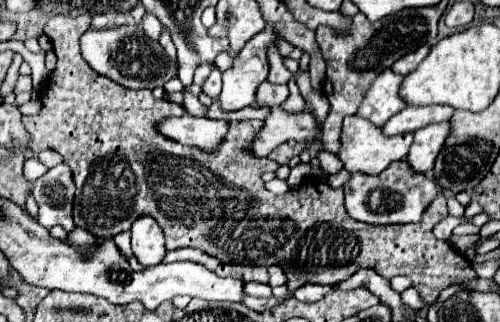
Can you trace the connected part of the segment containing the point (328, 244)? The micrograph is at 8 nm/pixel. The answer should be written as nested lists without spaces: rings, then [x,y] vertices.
[[[89,16],[49,18],[45,24],[45,34],[51,38],[53,50],[59,58],[57,68],[49,76],[49,84],[41,94],[41,114],[23,116],[23,126],[31,134],[31,148],[57,150],[73,172],[77,184],[73,220],[77,226],[89,230],[97,238],[113,238],[115,234],[129,230],[137,216],[149,214],[161,226],[167,250],[197,248],[219,258],[223,264],[281,264],[287,274],[287,286],[291,292],[309,282],[339,284],[359,268],[373,268],[387,280],[397,274],[407,276],[413,282],[413,288],[419,292],[421,300],[431,304],[449,284],[477,276],[463,254],[453,250],[449,242],[437,240],[433,236],[433,226],[447,216],[447,204],[443,196],[433,200],[417,224],[373,226],[353,220],[345,212],[343,188],[333,188],[325,180],[311,178],[289,188],[281,196],[271,194],[265,188],[261,174],[265,170],[277,170],[277,162],[269,160],[267,156],[253,156],[253,152],[249,152],[249,144],[253,144],[253,136],[261,132],[263,120],[231,122],[227,138],[215,152],[203,152],[199,148],[169,140],[159,132],[159,122],[171,116],[183,116],[183,106],[165,98],[155,100],[151,90],[129,90],[97,74],[79,52],[79,38],[89,28],[89,22]]]

